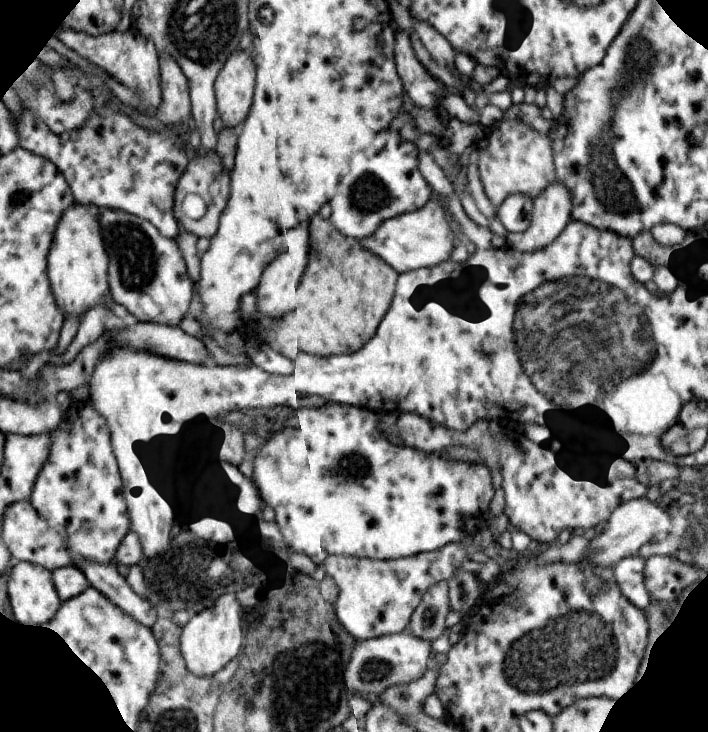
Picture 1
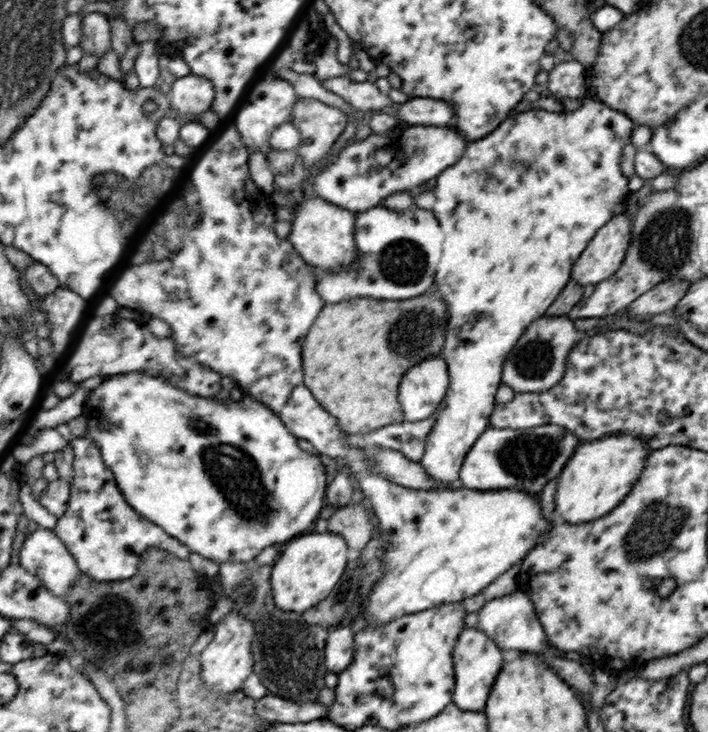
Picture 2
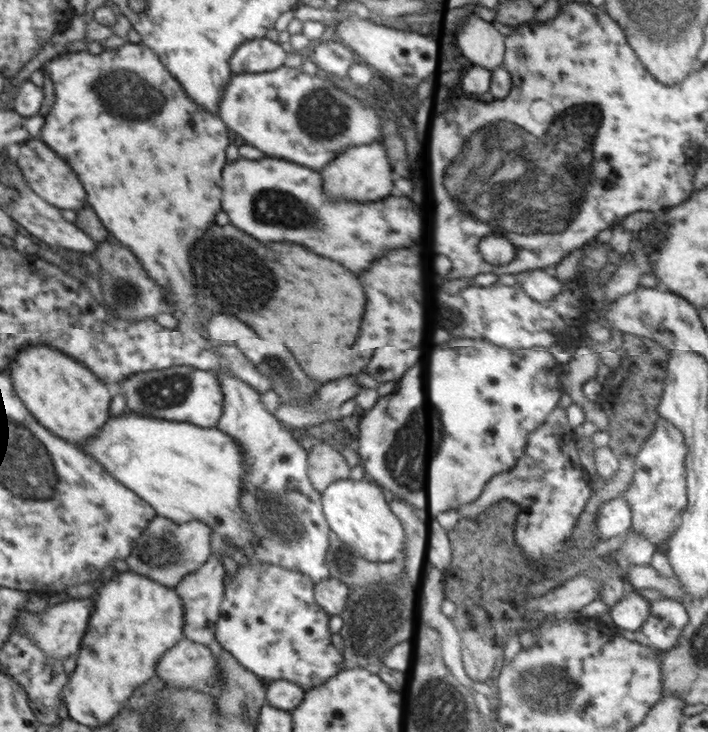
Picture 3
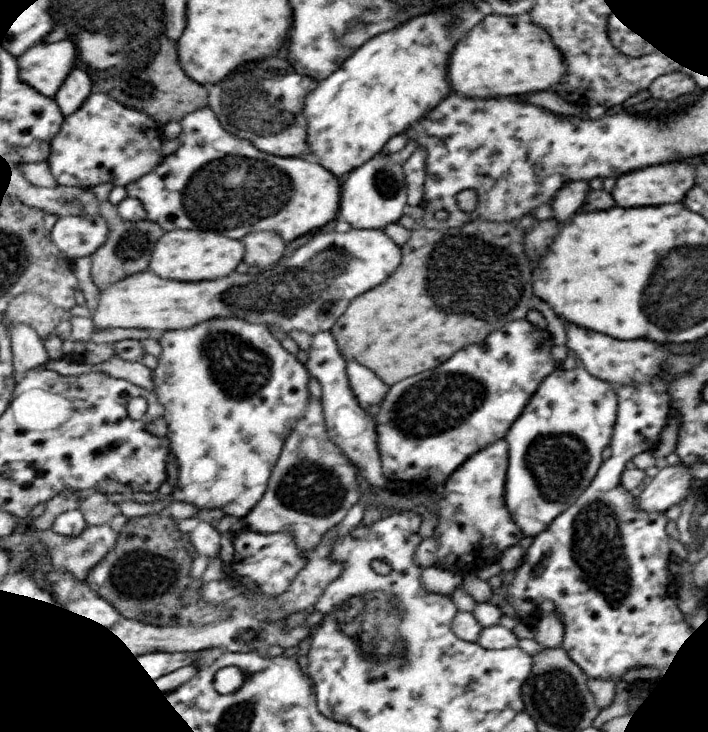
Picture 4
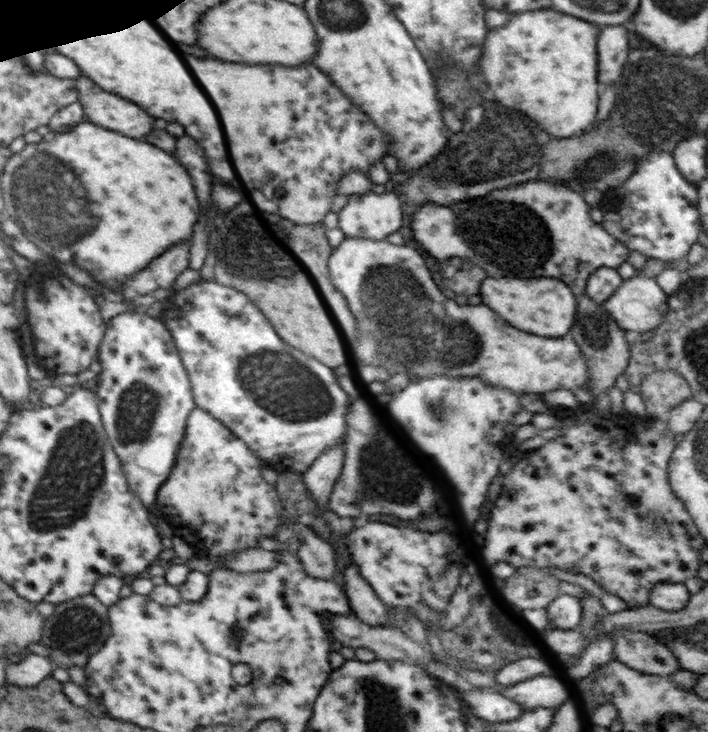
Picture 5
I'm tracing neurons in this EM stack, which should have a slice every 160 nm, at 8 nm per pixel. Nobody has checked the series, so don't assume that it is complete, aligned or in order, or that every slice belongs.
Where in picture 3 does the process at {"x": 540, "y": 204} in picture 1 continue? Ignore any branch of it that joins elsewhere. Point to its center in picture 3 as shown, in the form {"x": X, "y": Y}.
{"x": 408, "y": 58}

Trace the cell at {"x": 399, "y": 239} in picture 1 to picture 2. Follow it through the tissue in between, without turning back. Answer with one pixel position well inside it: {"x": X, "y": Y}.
{"x": 322, "y": 236}

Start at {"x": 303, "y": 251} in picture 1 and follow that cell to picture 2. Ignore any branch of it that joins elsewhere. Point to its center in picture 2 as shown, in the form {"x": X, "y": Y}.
{"x": 422, "y": 388}

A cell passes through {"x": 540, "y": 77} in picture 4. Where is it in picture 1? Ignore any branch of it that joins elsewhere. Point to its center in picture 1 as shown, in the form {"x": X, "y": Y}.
{"x": 77, "y": 266}

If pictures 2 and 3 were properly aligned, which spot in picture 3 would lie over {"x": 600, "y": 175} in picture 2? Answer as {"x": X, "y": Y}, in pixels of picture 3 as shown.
{"x": 66, "y": 107}

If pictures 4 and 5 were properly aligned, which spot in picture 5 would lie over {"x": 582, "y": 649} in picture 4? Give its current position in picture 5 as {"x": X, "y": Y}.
{"x": 65, "y": 579}

